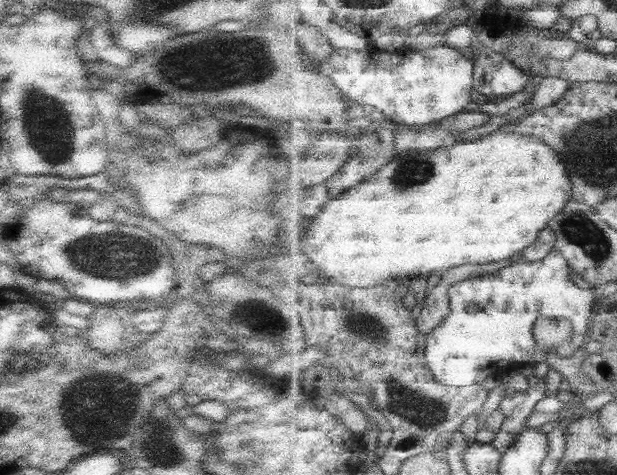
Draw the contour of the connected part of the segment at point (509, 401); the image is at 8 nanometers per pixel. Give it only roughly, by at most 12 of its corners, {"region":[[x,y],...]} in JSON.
{"region":[[544,362],[534,370],[538,386],[506,395],[505,415],[493,444],[503,454],[526,430],[526,418],[548,395]]}

